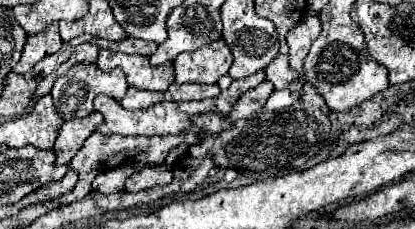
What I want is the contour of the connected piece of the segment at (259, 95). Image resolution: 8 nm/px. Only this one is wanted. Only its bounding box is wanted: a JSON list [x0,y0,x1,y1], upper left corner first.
[229,79,275,123]

